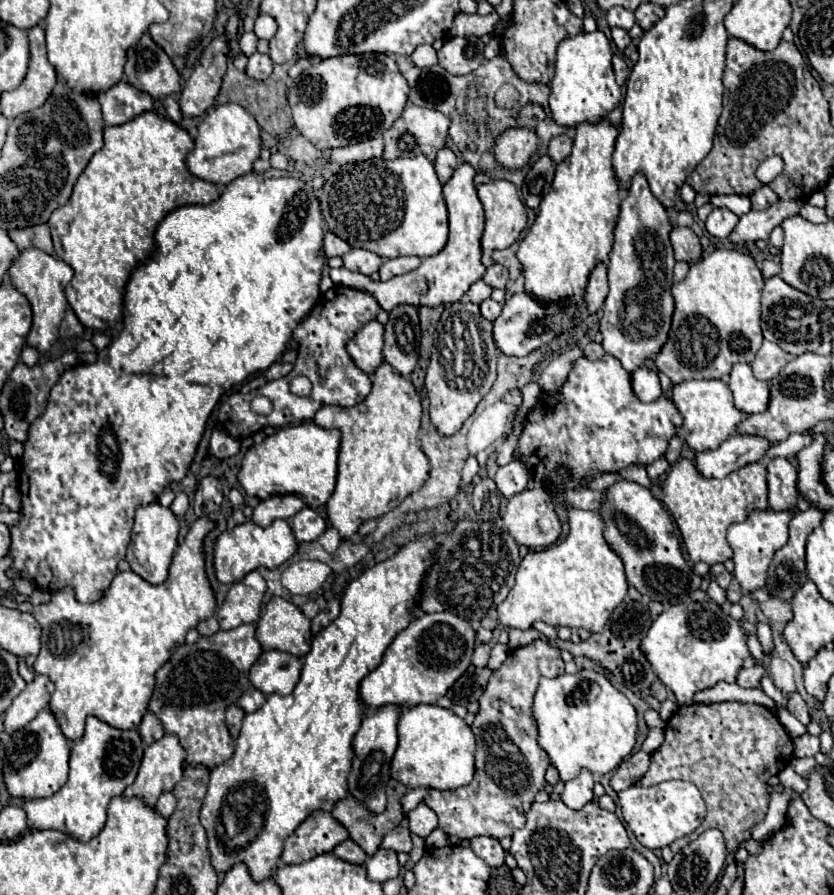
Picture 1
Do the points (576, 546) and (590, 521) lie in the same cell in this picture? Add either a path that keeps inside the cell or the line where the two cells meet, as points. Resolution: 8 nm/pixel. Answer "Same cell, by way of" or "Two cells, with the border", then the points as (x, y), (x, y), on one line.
Same cell, by way of (574, 545)

